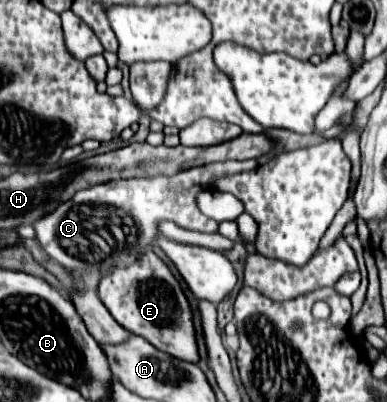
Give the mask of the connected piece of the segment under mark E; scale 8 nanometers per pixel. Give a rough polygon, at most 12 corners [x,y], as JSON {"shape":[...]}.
{"shape":[[146,249],[98,283],[130,333],[198,361],[192,311],[176,277]]}

